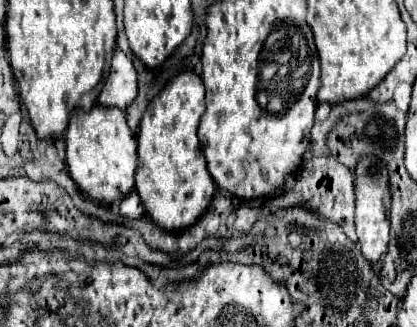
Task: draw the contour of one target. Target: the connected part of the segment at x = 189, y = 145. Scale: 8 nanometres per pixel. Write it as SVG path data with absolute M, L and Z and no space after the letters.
M183 71L175 75L149 103L139 123L137 145L139 165L135 171L135 189L145 205L145 213L167 231L187 229L199 213L207 211L217 189L209 175L205 155L197 137L199 121L205 113L205 89L199 75Z

